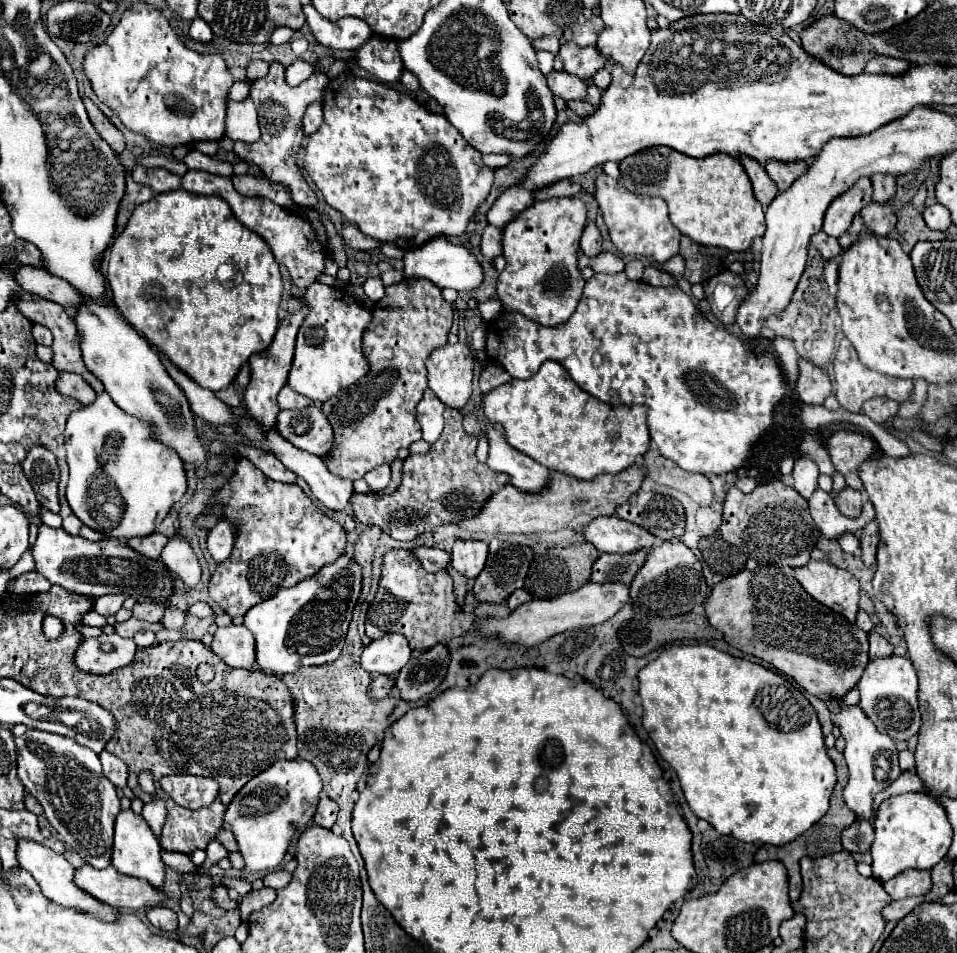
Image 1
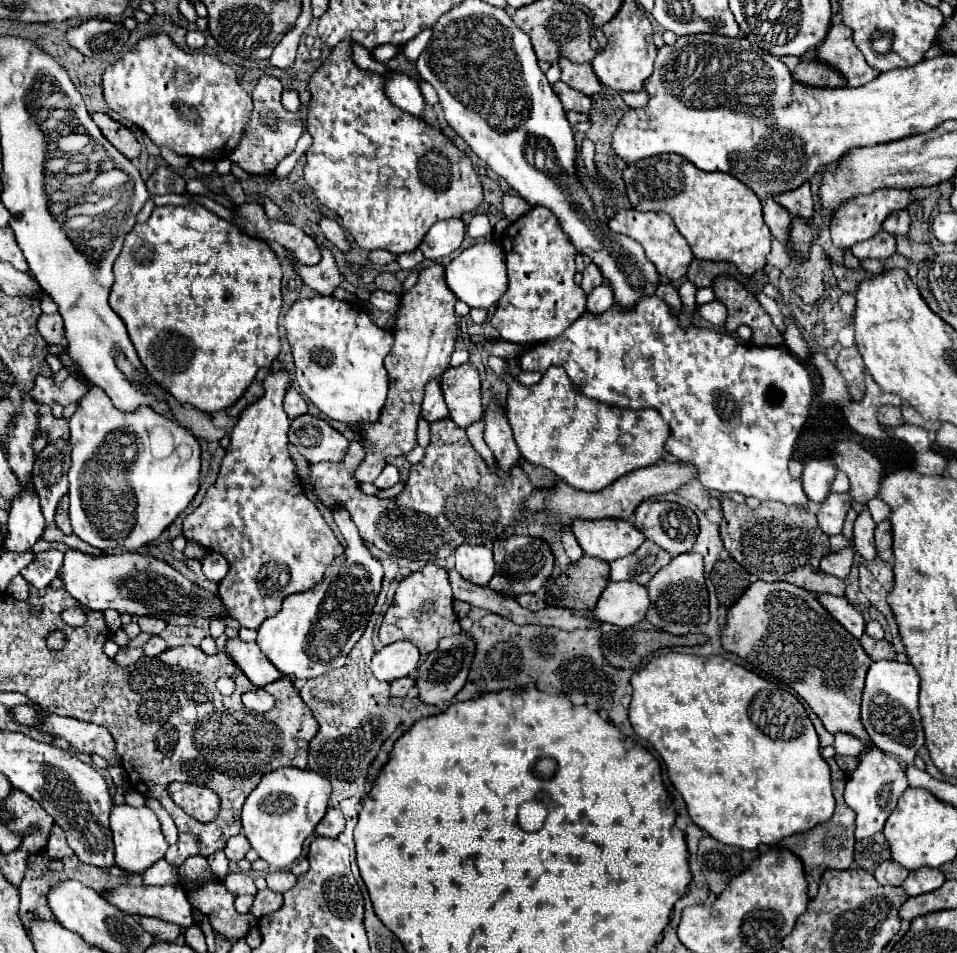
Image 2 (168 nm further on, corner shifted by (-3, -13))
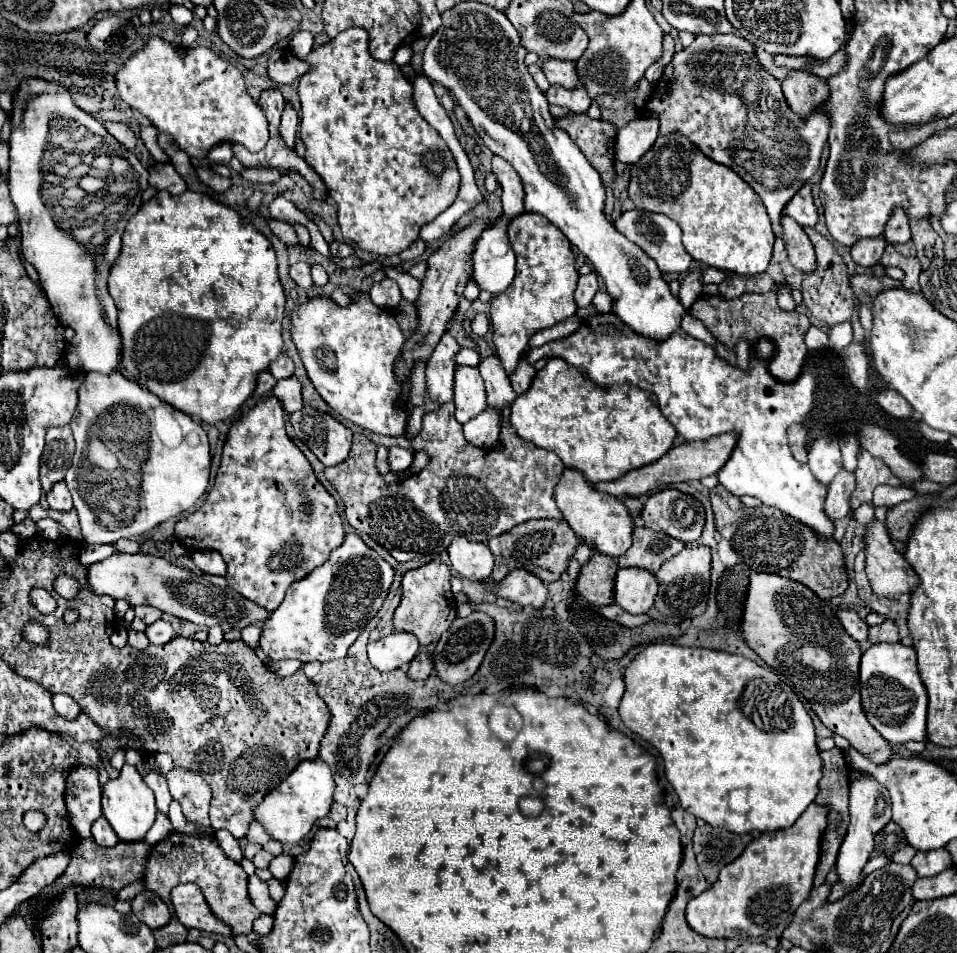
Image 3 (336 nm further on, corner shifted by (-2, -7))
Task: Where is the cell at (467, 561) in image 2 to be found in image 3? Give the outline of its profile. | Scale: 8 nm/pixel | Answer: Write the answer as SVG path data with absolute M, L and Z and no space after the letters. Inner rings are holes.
M452 539L448 545L448 557L452 569L470 581L486 581L494 567L494 555L486 543L472 543L468 539Z

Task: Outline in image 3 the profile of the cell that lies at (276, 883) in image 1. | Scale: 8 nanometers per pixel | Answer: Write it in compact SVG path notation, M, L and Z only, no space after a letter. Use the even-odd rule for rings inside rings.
M282 853L282 855L278 855L278 857L270 863L270 871L272 871L272 875L274 875L276 879L286 881L288 873L292 871L292 865L294 865L294 857Z

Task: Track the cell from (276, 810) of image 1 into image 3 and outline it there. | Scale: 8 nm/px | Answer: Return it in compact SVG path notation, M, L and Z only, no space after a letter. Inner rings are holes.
M308 759L284 779L274 791L264 797L260 807L256 807L256 821L260 821L272 835L272 839L278 839L282 843L298 843L314 825L316 819L328 815L330 805L332 805L332 795L334 795L336 783L332 777L332 771L328 763L322 759Z

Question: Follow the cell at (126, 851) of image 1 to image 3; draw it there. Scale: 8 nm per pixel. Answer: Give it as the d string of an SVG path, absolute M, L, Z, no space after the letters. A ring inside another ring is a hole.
M124 763L120 769L118 779L108 779L102 787L102 813L120 837L120 841L142 841L146 831L154 825L156 819L156 803L152 789L144 783L142 775L136 771L134 765Z

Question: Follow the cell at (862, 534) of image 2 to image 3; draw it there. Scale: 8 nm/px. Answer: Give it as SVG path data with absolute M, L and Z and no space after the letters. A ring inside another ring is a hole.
M880 521L870 523L868 531L866 531L866 573L870 579L872 591L878 597L898 599L900 593L912 593L912 589L920 585L920 577L910 567L910 563L904 559L904 555L894 547L884 523L880 523Z

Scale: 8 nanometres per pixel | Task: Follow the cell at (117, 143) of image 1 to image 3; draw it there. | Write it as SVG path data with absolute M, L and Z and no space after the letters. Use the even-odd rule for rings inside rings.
M106 123L104 127L108 127L110 135L116 137L126 149L132 151L132 149L136 147L136 135L134 135L134 131L130 129L130 125L126 125L126 123Z

